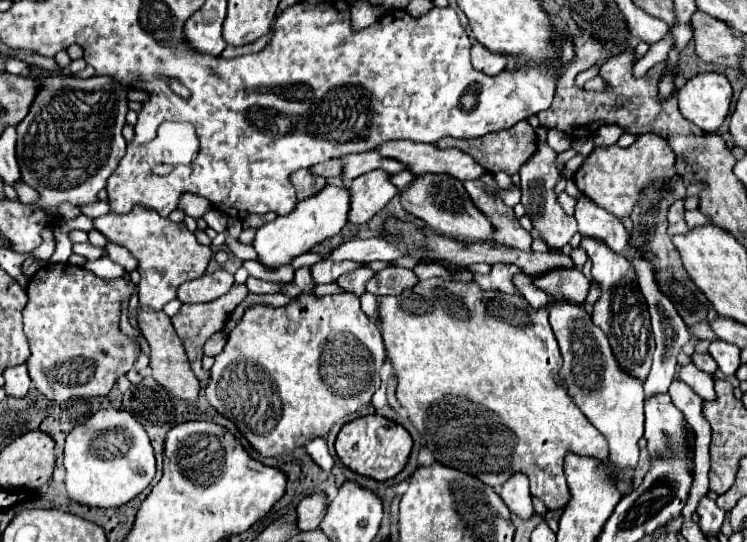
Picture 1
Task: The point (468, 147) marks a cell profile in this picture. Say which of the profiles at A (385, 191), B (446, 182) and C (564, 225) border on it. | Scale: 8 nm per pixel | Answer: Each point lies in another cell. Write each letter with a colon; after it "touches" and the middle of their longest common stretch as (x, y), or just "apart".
A: apart
B: apart
C: touches (529, 157)

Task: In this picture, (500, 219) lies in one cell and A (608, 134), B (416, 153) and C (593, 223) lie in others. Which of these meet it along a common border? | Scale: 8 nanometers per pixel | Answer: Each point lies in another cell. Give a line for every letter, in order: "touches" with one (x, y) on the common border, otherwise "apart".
A: apart
B: touches (472, 179)
C: apart

